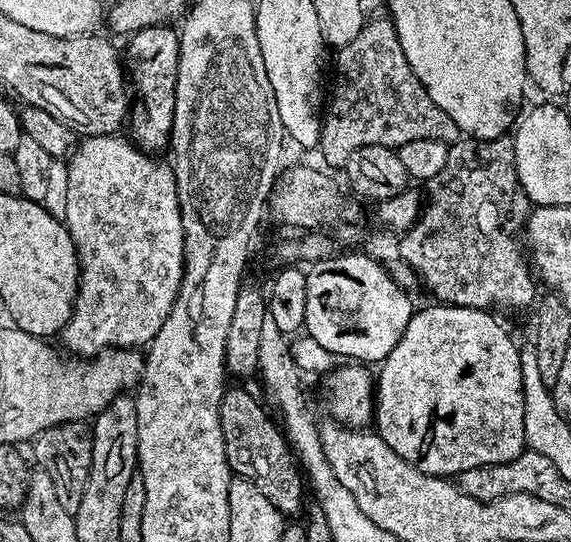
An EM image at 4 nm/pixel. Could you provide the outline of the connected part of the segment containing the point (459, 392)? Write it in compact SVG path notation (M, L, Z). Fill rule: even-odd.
M433 305L427 310L419 309L410 317L408 328L404 328L404 336L400 336L396 348L392 348L386 361L381 363L382 375L379 373L376 378L376 433L386 441L388 448L392 448L392 452L396 452L396 456L408 460L408 464L412 464L420 472L434 474L437 478L457 476L469 470L480 470L483 466L495 466L498 462L510 462L517 458L526 446L519 343L516 344L510 339L509 332L494 319L497 317L493 313L467 306Z

